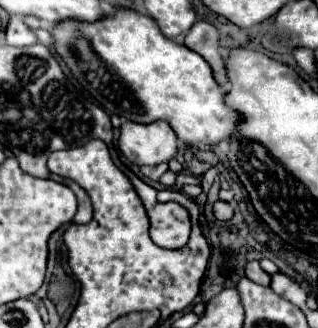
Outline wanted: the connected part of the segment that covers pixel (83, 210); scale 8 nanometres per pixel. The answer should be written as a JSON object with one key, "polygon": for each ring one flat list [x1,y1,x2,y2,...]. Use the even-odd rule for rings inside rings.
{"polygon":[[69,180,69,188,75,192,77,202,79,202,79,208,77,208,77,214,73,216,73,222,83,222,83,224,89,222,91,216,93,216,93,210,91,210,91,200,89,200,87,192,79,184,75,184,71,180]]}

